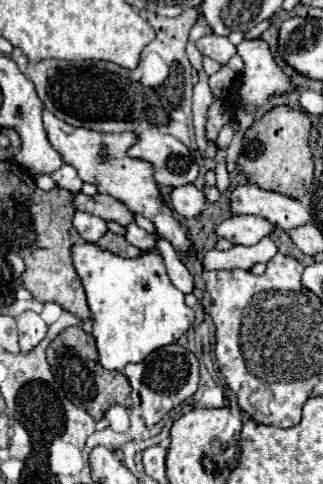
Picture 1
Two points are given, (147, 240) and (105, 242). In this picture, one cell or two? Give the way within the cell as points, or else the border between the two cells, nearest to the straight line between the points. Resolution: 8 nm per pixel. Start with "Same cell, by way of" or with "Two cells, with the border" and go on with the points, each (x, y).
Two cells, with the border (123, 234), (124, 239), (126, 239), (128, 243), (131, 243), (134, 247), (141, 249), (143, 252)

